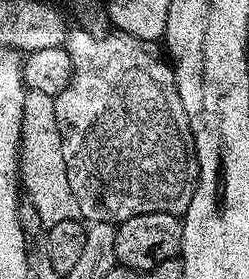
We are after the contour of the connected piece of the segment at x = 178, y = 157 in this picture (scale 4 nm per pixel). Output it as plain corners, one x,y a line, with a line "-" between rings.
73,29
68,32
63,47
70,55
73,76
70,77
70,83
67,84
66,88
54,98
53,104
55,105
55,121
63,145
61,156
67,165
67,181
71,185
71,193
81,210
80,218
90,224
105,222
116,225
131,217
139,217
143,213
171,213
178,217
184,216
187,205
193,196
195,167
191,162
191,147
187,142
186,132
183,130
183,112
177,86
173,80
173,68
167,62
162,48
151,39
140,39
120,33
99,36
80,29

